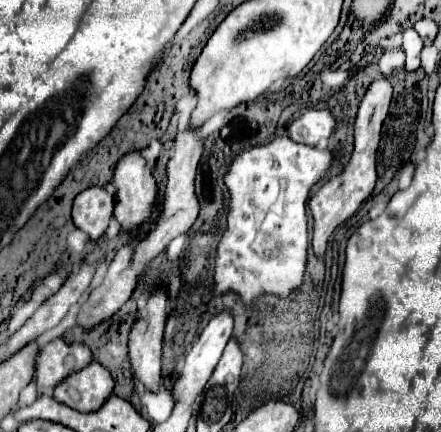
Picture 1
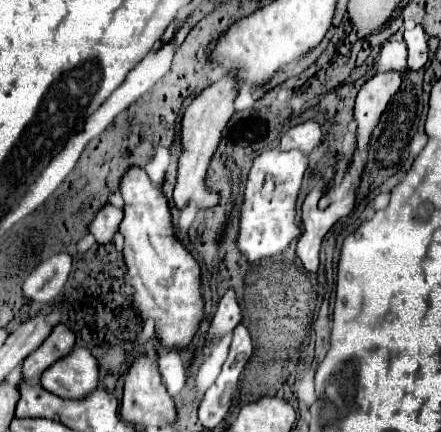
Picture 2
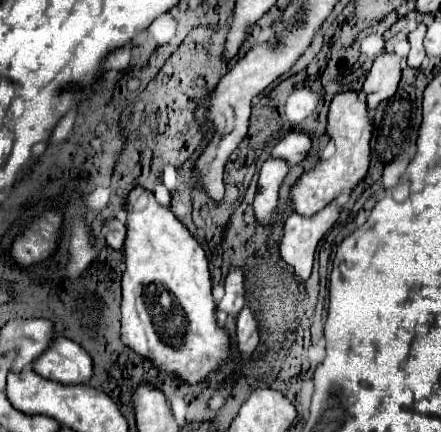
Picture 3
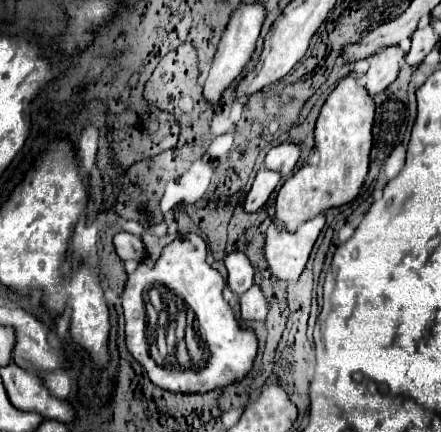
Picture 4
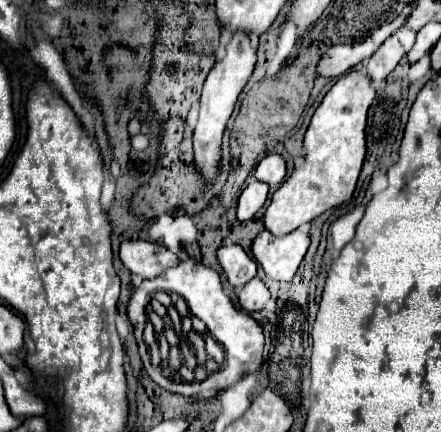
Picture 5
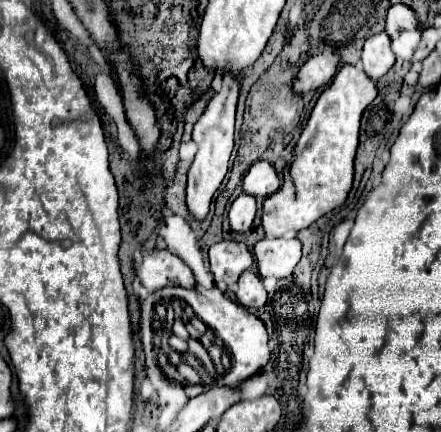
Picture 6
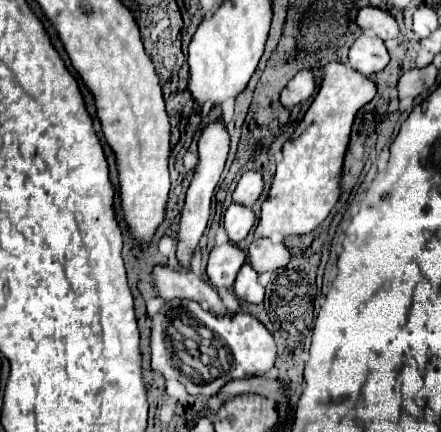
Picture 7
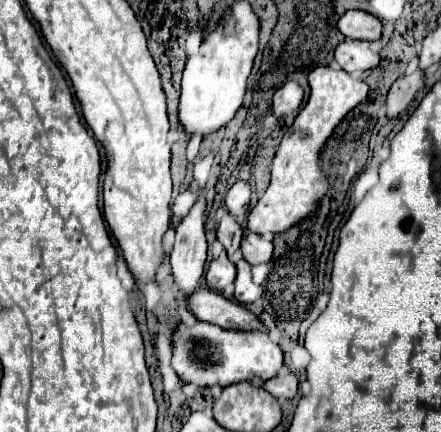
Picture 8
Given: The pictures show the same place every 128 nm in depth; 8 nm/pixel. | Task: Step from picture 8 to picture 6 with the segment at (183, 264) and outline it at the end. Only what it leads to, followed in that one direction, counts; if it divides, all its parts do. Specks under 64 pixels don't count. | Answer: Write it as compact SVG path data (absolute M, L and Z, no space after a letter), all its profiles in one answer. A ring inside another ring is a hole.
M222 74L222 88L220 92L214 92L208 100L202 116L194 124L192 138L198 142L196 158L188 170L188 210L196 220L204 220L212 202L212 196L220 188L226 172L228 172L228 160L234 146L234 112L238 102L240 82L234 74Z

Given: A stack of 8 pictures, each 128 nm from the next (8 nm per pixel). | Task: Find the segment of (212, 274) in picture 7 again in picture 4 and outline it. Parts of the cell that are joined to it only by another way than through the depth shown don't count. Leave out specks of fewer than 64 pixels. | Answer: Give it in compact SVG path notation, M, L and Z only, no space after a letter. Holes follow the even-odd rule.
M232 252L226 256L226 270L228 270L226 286L232 294L242 296L254 284L254 268L242 252Z

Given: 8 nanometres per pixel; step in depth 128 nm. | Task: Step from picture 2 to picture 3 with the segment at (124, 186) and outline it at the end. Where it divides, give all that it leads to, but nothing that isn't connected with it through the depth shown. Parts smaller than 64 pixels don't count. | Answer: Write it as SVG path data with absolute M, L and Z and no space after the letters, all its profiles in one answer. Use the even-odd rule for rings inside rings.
M136 186L126 198L126 214L126 226L118 218L104 220L104 226L112 226L106 234L106 244L114 250L124 248L126 252L126 270L122 276L122 342L152 360L156 368L174 372L178 378L192 384L200 382L216 372L228 358L228 334L214 318L216 304L212 300L206 254L172 210L158 204L150 190ZM150 284L168 290L186 320L184 334L170 338L170 342L162 332L152 332L152 316L144 298L144 290Z

